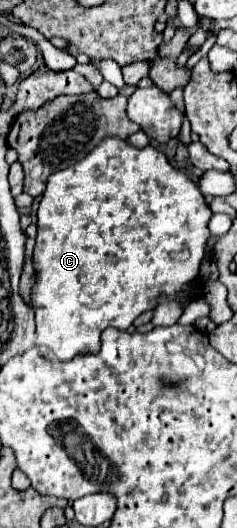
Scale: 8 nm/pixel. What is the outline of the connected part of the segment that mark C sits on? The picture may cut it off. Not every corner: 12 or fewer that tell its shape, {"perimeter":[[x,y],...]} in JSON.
{"perimeter":[[118,137],[52,173],[30,305],[60,361],[198,277],[210,211]]}

